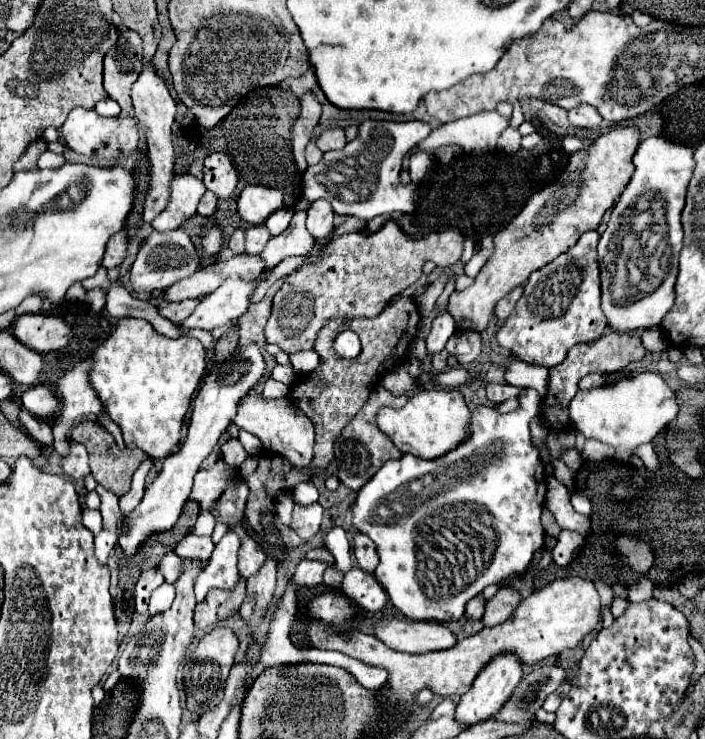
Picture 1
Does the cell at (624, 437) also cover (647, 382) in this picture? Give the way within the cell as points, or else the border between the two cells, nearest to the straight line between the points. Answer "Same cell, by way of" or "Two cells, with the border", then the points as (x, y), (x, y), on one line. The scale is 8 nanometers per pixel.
Same cell, by way of (641, 412)

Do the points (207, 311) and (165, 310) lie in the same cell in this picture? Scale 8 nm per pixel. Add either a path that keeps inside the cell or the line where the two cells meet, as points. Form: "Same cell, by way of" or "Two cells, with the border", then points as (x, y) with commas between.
Two cells, with the border (178, 324), (185, 321), (185, 319), (188, 319), (195, 312), (195, 309), (197, 309), (199, 303), (201, 302), (201, 298)

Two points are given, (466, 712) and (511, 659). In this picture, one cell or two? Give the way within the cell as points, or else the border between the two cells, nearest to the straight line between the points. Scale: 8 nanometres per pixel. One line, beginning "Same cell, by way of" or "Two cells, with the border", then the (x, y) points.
Same cell, by way of (486, 690), (497, 670)

